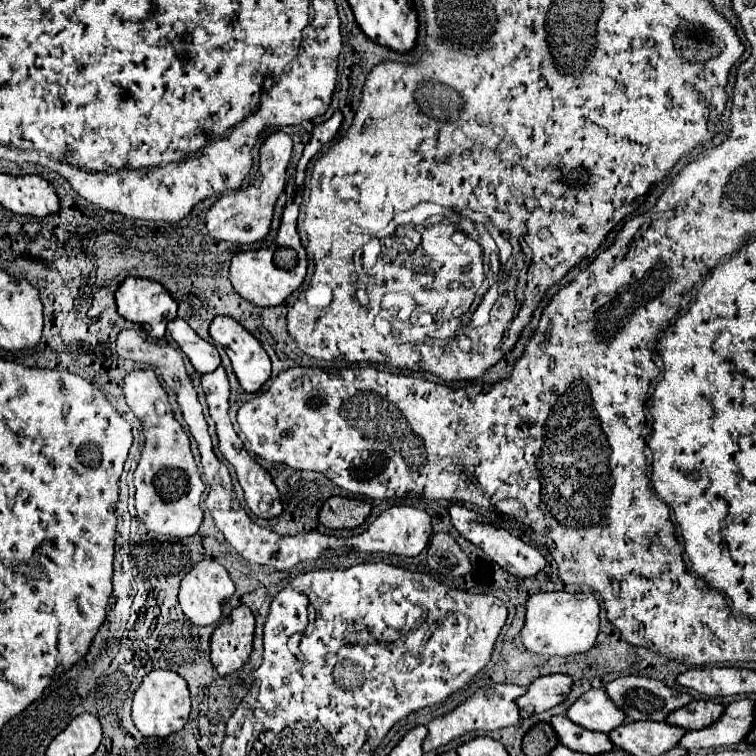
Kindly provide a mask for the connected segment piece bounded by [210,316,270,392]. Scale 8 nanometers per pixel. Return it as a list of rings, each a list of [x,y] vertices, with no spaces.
[[[216,316],[210,324],[210,336],[226,346],[240,386],[246,392],[258,392],[270,378],[270,358],[262,344],[230,316]]]

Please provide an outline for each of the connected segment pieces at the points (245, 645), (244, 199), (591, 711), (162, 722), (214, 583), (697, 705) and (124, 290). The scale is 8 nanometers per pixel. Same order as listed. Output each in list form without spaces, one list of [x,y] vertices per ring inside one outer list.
[[[238,606],[212,632],[212,664],[220,676],[242,668],[252,652],[254,614],[248,606]]]
[[[282,130],[272,132],[260,148],[258,176],[248,184],[248,188],[242,188],[234,194],[220,196],[206,212],[208,234],[216,240],[238,242],[238,244],[254,244],[264,240],[270,230],[274,204],[286,184],[286,166],[290,162],[290,156],[292,156],[292,138]]]
[[[604,688],[584,692],[568,708],[566,716],[572,722],[576,722],[588,730],[606,732],[606,734],[626,722],[624,712],[620,712],[620,708],[616,708],[616,704],[612,704],[612,700],[608,700]]]
[[[152,670],[140,684],[132,702],[132,720],[144,736],[168,736],[184,728],[190,714],[190,692],[186,680],[172,670]]]
[[[202,560],[198,562],[182,580],[180,584],[180,608],[186,614],[186,618],[196,626],[208,626],[214,624],[222,616],[222,604],[234,594],[234,582],[230,580],[226,568],[214,560]]]
[[[692,700],[684,708],[672,712],[666,722],[686,730],[700,730],[714,724],[722,716],[722,712],[724,712],[722,704],[710,700]]]
[[[126,278],[116,290],[116,306],[118,314],[134,324],[140,324],[152,338],[162,338],[166,334],[166,326],[176,318],[176,302],[168,294],[162,284],[144,278]]]

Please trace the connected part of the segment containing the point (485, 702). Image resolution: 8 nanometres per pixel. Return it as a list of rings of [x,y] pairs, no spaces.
[[[494,684],[488,688],[480,688],[474,696],[470,696],[464,704],[460,704],[456,710],[448,712],[442,718],[436,718],[428,724],[428,736],[424,740],[424,752],[436,750],[456,738],[460,738],[462,734],[468,734],[472,730],[484,730],[484,732],[494,732],[500,728],[508,728],[518,724],[520,714],[518,714],[518,706],[514,704],[514,700],[518,696],[522,696],[526,692],[526,688],[516,686],[516,684]]]

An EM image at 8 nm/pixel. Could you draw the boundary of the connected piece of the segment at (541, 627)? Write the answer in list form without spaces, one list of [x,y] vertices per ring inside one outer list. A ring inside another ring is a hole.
[[[540,592],[528,600],[522,642],[530,652],[544,656],[574,656],[588,652],[598,636],[600,604],[594,594]]]

